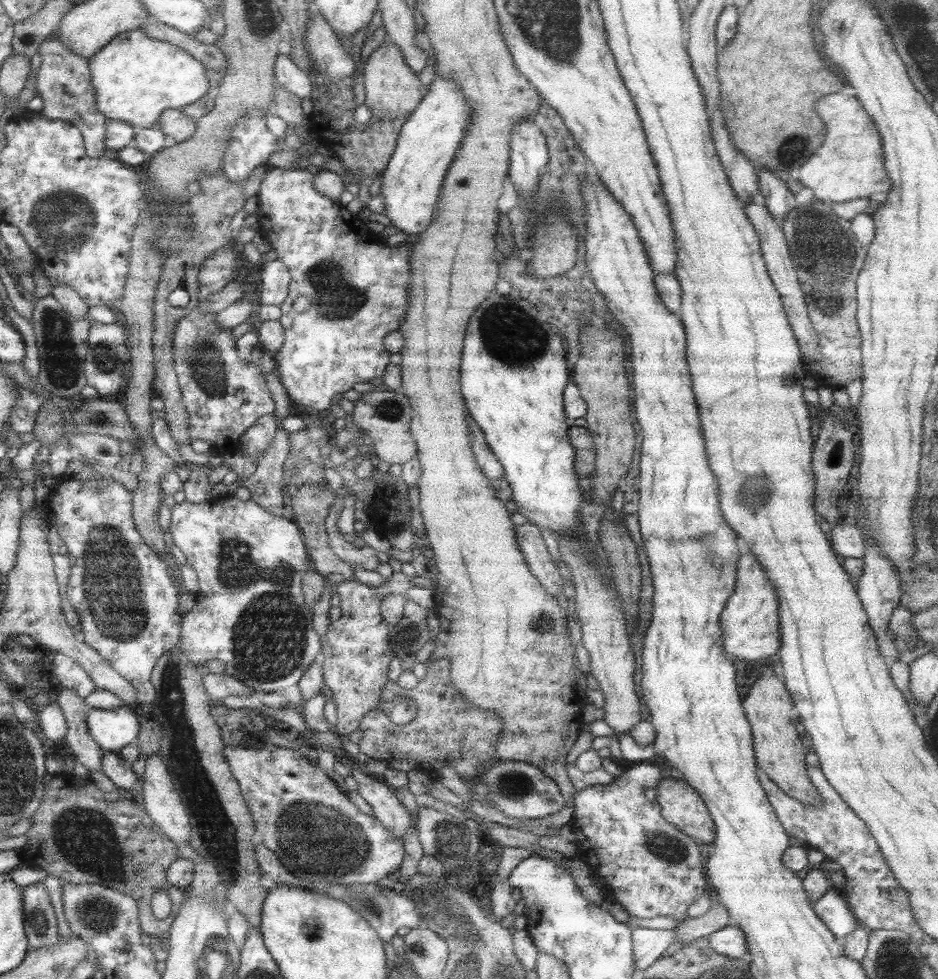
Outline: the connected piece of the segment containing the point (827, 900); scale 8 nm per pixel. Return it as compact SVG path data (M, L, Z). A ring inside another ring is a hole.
M832 888L813 904L813 909L836 938L848 936L859 925L846 900Z

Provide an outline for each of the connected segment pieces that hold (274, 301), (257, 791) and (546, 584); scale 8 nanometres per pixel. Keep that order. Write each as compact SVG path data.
M272 260L259 268L260 283L254 289L259 294L259 303L267 306L281 306L289 294L291 275L280 260Z
M272 743L258 749L224 746L226 761L254 820L255 831L262 836L263 844L276 853L280 862L296 878L318 886L367 885L386 878L400 868L405 855L403 840L393 836L373 816L360 813L347 794L340 792L336 782L299 752L279 748Z
M528 522L516 525L514 532L518 542L517 548L524 562L528 564L530 572L536 576L536 580L548 592L548 596L558 597L560 592L563 592L564 581L547 550L539 527Z

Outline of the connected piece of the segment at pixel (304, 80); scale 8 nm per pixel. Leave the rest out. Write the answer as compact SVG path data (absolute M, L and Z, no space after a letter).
M279 54L274 62L275 82L290 94L297 98L309 98L313 93L313 84L311 83L308 73L304 73L298 67L292 57Z

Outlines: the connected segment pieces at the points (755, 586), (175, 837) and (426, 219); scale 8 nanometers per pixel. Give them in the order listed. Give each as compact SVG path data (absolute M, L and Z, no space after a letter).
M744 554L738 560L738 574L734 594L728 597L728 602L724 606L724 612L720 616L720 629L722 629L722 646L726 651L726 656L731 660L747 660L756 662L770 658L780 650L780 607L778 607L778 595L772 582L767 580L766 571L759 561L752 554Z
M159 754L146 758L141 788L142 798L140 798L139 803L150 821L162 832L163 836L172 840L177 847L187 844L192 833L191 821L189 820L187 809L184 808L184 804L182 804L179 795L174 789L171 774L165 768Z
M437 76L433 80L420 104L402 125L396 148L380 176L384 212L391 224L407 236L422 234L432 222L444 176L470 122L470 107L462 93L461 87L452 79Z

